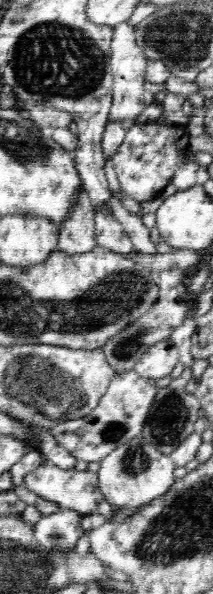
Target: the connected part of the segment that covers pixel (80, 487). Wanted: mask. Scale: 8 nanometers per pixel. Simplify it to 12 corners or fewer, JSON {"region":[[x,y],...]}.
{"region":[[45,462],[23,485],[62,510],[105,521],[115,507],[103,498],[97,474]]}

